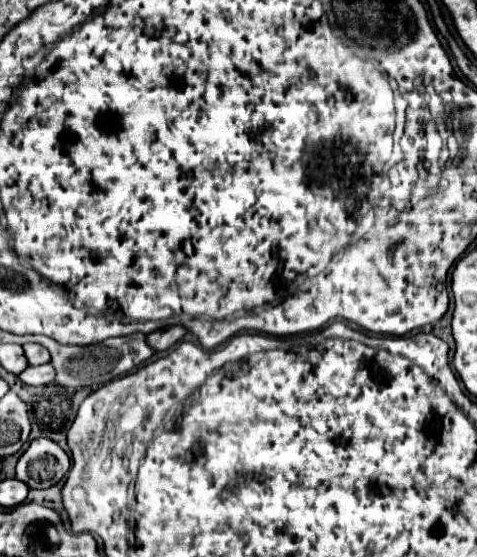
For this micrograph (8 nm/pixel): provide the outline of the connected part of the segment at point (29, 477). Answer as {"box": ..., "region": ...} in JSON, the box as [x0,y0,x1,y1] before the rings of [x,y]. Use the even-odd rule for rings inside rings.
{"box":[16,439,70,487],"region":[[[34,439],[16,463],[16,479],[28,487],[48,487],[64,479],[70,469],[70,457],[52,439]]]}

